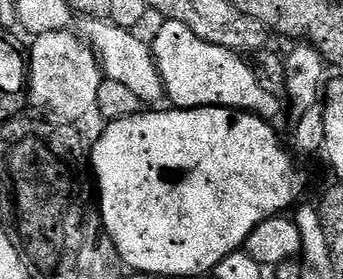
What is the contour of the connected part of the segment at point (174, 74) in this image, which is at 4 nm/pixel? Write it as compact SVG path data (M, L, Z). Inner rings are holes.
M161 22L156 40L151 40L152 56L164 82L167 102L175 108L233 107L236 111L251 111L254 115L272 117L276 111L277 96L266 93L254 77L251 66L235 51L222 49L194 37L181 23Z

